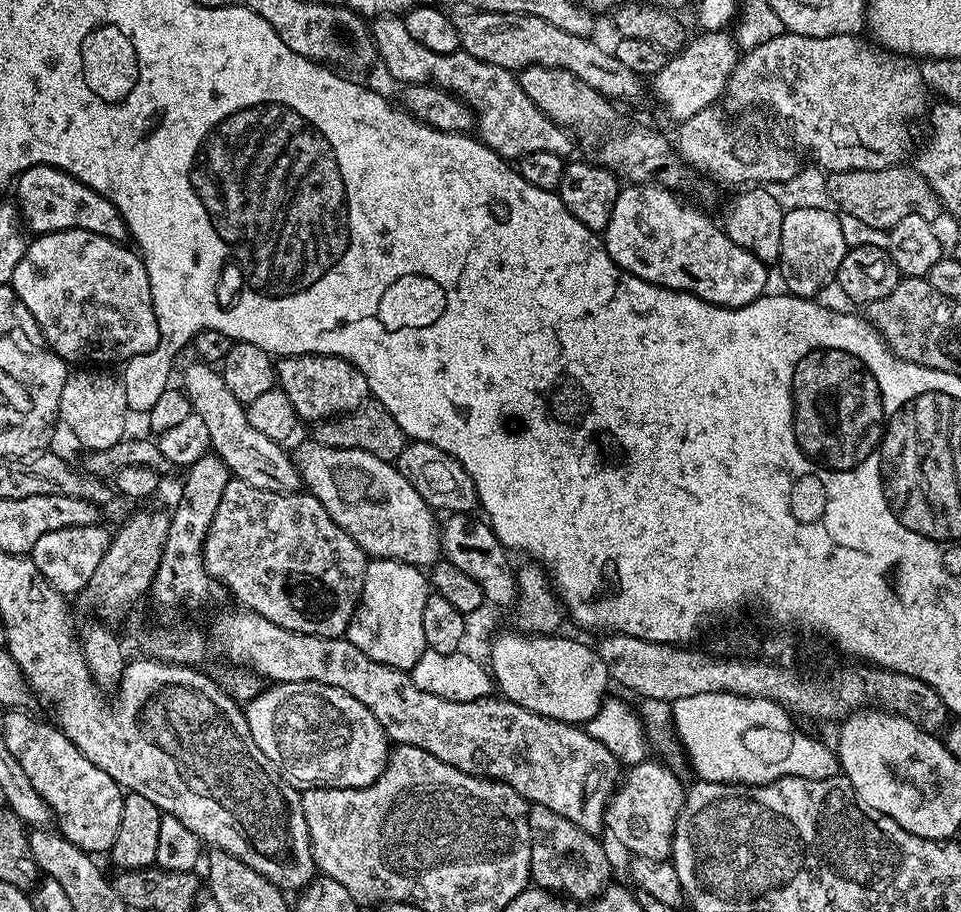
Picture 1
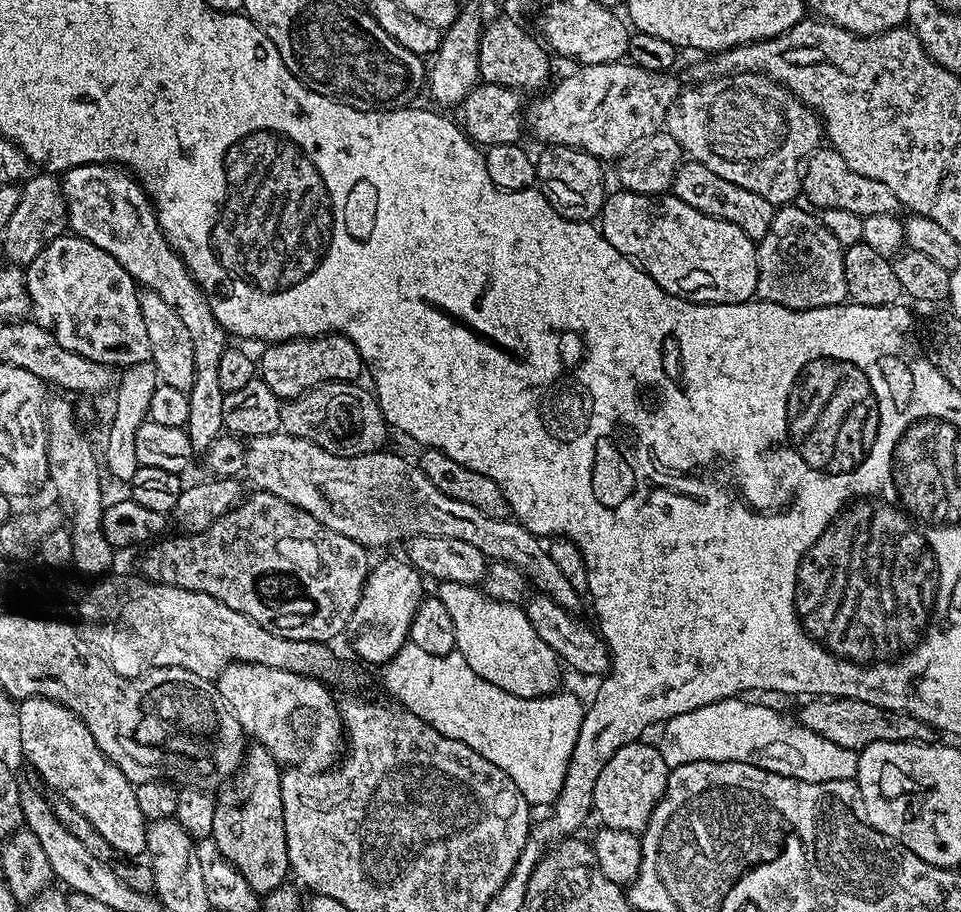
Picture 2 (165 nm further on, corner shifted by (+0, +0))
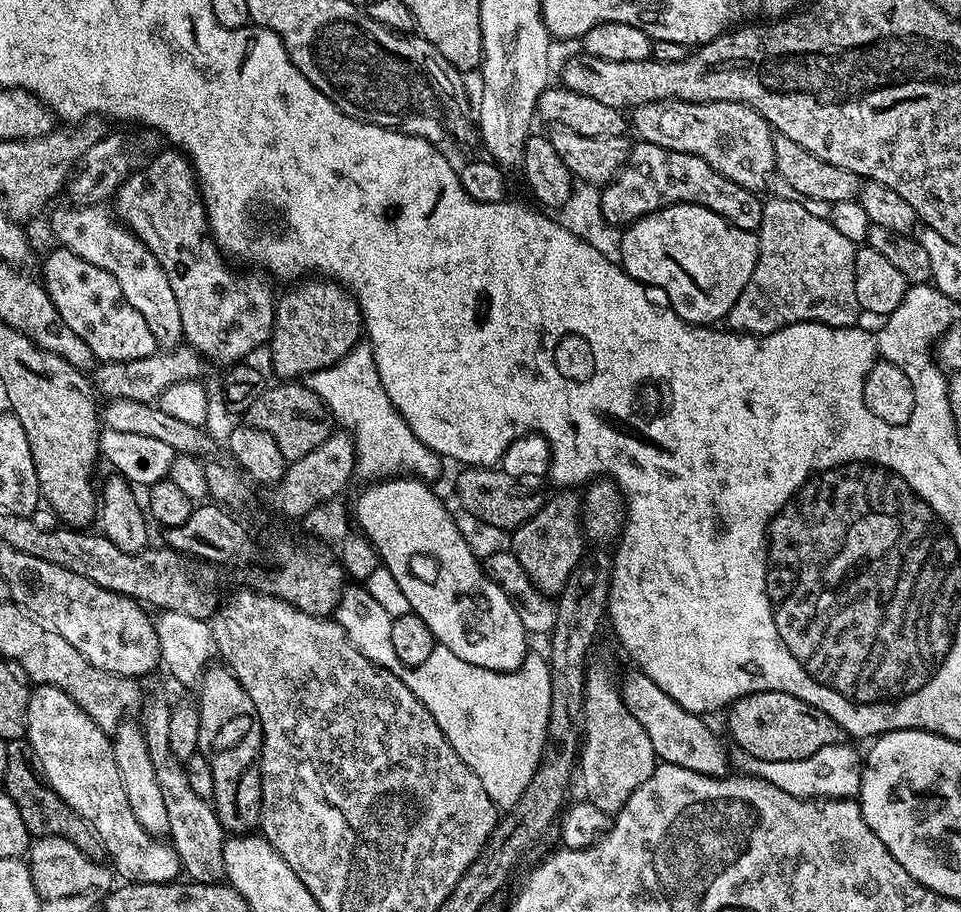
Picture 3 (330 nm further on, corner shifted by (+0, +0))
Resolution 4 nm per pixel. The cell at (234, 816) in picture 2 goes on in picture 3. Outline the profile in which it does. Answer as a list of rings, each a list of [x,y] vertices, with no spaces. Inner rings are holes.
[[[213,662],[203,669],[198,681],[198,752],[210,762],[210,774],[214,774],[214,794],[211,803],[216,810],[225,833],[248,834],[260,823],[262,786],[254,771],[260,759],[260,722],[256,719],[256,707],[250,702],[250,694],[238,682],[238,678],[223,663]]]

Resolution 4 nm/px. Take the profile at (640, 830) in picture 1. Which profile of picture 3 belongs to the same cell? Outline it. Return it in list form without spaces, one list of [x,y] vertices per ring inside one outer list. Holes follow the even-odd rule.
[[[608,664],[587,665],[587,676],[585,678],[585,698],[584,698],[584,716],[582,725],[582,747],[579,749],[578,757],[578,780],[584,783],[584,792],[587,803],[598,806],[598,810],[609,814],[619,812],[622,806],[654,774],[657,766],[657,758],[654,754],[654,745],[650,742],[646,730],[642,730],[642,722],[626,710],[626,702],[620,696],[620,685],[618,683],[617,673],[612,673],[612,668]]]

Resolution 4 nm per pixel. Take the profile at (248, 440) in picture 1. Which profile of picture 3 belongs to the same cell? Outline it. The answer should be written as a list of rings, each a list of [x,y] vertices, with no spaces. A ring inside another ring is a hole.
[[[104,204],[67,207],[58,209],[52,216],[52,232],[60,239],[57,241],[78,254],[78,258],[86,258],[86,262],[94,262],[94,266],[106,270],[106,274],[118,282],[126,302],[146,318],[146,326],[150,326],[150,334],[154,334],[161,349],[174,348],[181,343],[184,331],[178,298],[174,298],[174,290],[170,290],[170,278],[166,278],[166,270],[158,258],[154,258],[148,247],[116,219],[111,207]]]

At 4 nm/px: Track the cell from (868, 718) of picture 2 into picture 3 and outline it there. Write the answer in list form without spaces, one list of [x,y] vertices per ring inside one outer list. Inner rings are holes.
[[[755,692],[736,700],[727,709],[728,732],[739,751],[766,762],[794,762],[818,754],[822,746],[841,743],[846,734],[818,706],[785,692]]]

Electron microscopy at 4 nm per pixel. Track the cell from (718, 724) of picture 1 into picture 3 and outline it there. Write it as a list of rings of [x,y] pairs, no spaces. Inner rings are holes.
[[[848,742],[822,746],[818,754],[810,754],[810,758],[802,758],[794,762],[766,762],[753,756],[743,754],[735,757],[737,769],[745,773],[759,776],[761,780],[770,782],[791,796],[799,796],[801,800],[827,798],[830,800],[850,800],[859,797],[862,782],[862,756],[848,745]]]

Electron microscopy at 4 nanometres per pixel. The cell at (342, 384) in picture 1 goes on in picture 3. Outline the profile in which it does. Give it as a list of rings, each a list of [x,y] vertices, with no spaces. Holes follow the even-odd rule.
[[[308,278],[303,282],[296,282],[283,297],[276,301],[276,318],[272,327],[272,339],[268,341],[267,351],[272,351],[272,368],[279,379],[292,382],[297,378],[307,378],[311,372],[329,368],[338,363],[350,350],[361,343],[364,332],[364,315],[360,313],[360,303],[347,288],[323,278]]]

